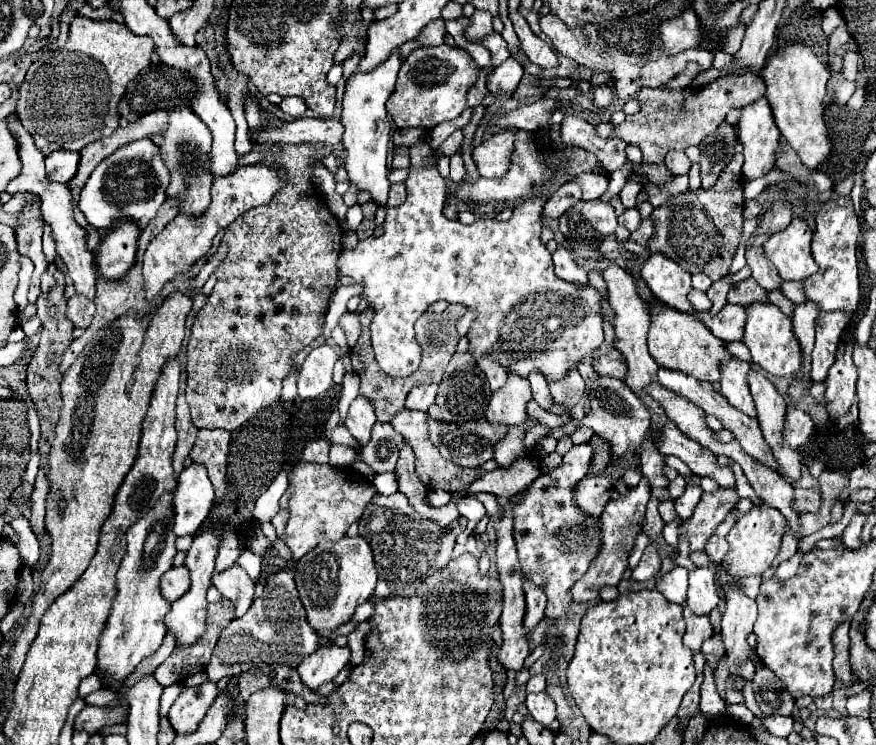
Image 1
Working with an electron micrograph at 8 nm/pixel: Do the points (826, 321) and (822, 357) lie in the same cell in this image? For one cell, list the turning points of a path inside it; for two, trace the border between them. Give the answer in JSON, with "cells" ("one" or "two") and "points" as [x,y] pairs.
{"cells":"one","points":[[822,339]]}

